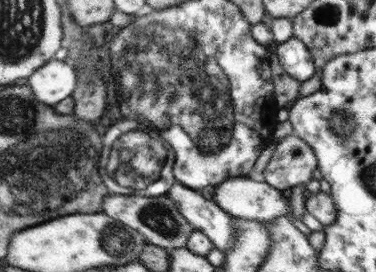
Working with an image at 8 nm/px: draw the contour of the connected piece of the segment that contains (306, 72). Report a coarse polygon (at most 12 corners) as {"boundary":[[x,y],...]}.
{"boundary":[[293,36],[276,44],[274,62],[295,81],[318,71],[308,46]]}

